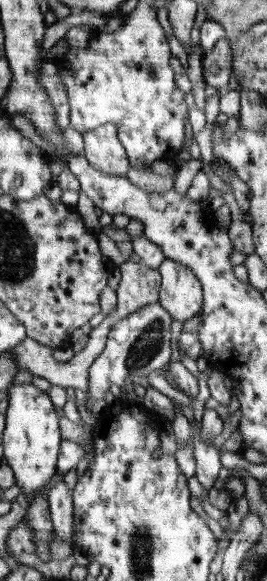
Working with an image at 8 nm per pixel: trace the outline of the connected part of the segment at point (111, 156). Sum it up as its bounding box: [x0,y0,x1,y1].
[83,125,128,176]

